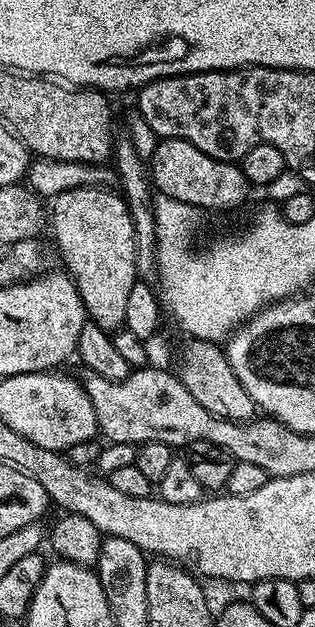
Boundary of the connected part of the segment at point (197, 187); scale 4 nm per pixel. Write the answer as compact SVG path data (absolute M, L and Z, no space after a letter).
M161 139L150 159L150 175L155 191L178 202L186 202L197 210L209 208L212 212L228 212L248 196L250 185L239 163L210 158L198 146L185 140Z

